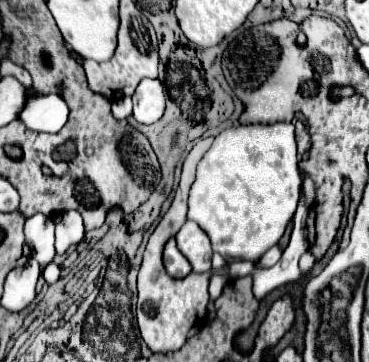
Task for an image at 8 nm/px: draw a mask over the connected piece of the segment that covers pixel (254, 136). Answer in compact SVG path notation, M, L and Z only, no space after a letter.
M249 124L233 126L215 136L211 148L205 152L197 166L195 182L189 190L189 212L187 218L197 222L205 234L211 238L213 250L225 260L253 260L257 262L271 246L279 242L285 226L295 214L299 192L301 192L301 172L297 168L297 146L293 136L295 126L277 124Z

